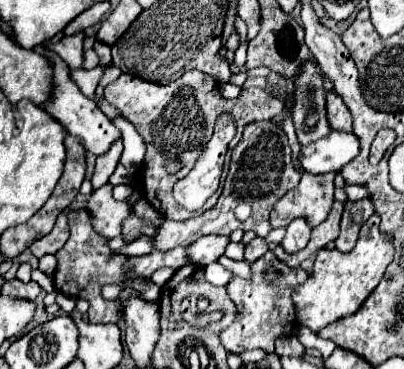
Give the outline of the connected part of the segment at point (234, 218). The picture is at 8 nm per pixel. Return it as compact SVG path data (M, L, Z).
M257 122L249 124L231 156L231 168L225 180L223 194L217 204L203 212L199 218L189 218L185 222L165 220L157 232L151 236L155 250L173 250L175 246L191 246L197 238L207 234L223 234L229 236L233 230L251 230L257 236L267 236L271 232L269 212L279 198L285 196L287 190L297 186L301 174L291 166L291 148L285 132L275 122Z

